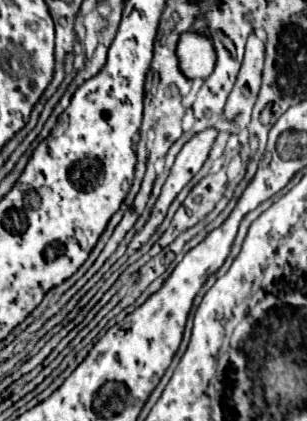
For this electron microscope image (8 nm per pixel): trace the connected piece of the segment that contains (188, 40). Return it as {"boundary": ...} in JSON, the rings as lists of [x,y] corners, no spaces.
{"boundary":[[[197,22],[193,30],[183,32],[179,36],[177,60],[179,60],[179,70],[187,80],[205,80],[207,76],[211,76],[217,62],[217,54],[209,38],[209,30],[201,22]]]}

